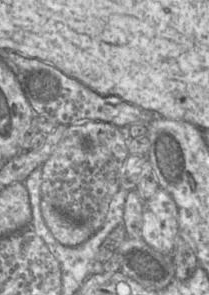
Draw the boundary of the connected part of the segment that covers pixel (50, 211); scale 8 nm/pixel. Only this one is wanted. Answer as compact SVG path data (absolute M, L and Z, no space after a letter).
M41 199L42 217L55 239L64 246L75 247L88 240L94 232L55 209L46 199Z

